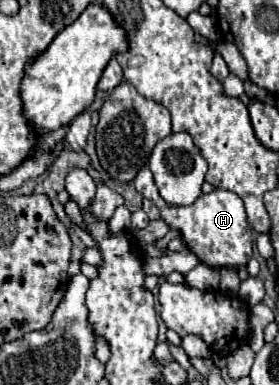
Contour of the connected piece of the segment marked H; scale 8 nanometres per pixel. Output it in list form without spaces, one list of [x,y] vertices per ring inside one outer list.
[[[142,167],[142,171],[138,171],[138,175],[134,177],[134,187],[146,199],[152,199],[158,205],[158,209],[162,211],[162,219],[166,223],[170,223],[172,229],[178,229],[182,233],[188,247],[198,255],[198,259],[204,265],[216,267],[216,269],[220,269],[220,267],[238,269],[238,267],[246,265],[248,259],[252,257],[252,229],[246,221],[244,203],[236,193],[226,191],[226,189],[214,189],[208,195],[200,195],[188,207],[170,207],[160,199],[148,167]]]

